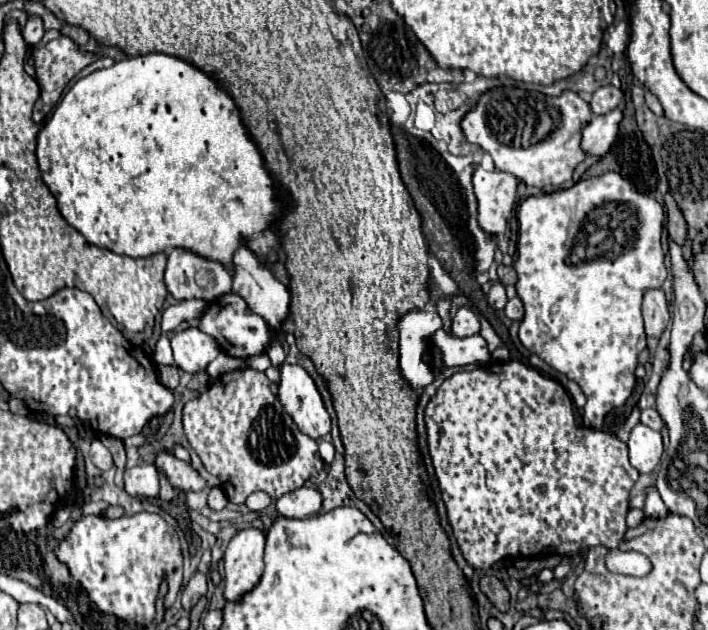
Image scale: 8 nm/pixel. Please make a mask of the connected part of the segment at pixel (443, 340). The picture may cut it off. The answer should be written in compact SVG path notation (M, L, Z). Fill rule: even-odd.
M445 330L435 332L435 346L439 348L441 360L445 368L451 366L467 366L467 364L486 364L491 359L486 341L480 334L469 338L455 338Z

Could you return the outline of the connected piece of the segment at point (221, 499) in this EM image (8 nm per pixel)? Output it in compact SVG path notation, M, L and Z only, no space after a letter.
M215 486L215 488L211 488L207 502L209 502L209 506L213 510L223 510L227 506L227 496L225 496L225 492L219 486Z

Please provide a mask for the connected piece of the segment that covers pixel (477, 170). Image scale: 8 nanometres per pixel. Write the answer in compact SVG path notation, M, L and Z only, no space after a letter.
M479 164L473 168L473 192L477 196L477 222L483 232L499 238L507 228L507 216L515 206L517 178L499 170L487 172Z

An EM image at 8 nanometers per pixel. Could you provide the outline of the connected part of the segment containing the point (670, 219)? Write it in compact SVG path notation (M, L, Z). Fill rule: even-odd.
M669 193L665 194L665 208L667 208L667 232L677 244L683 244L687 234L687 222L683 220L683 214L679 212L673 196Z

